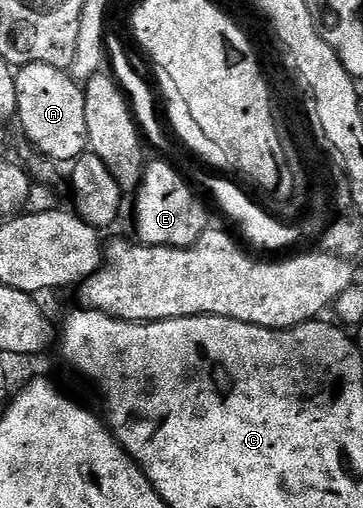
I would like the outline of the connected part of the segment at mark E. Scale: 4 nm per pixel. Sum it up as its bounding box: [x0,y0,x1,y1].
[137,162,210,247]

